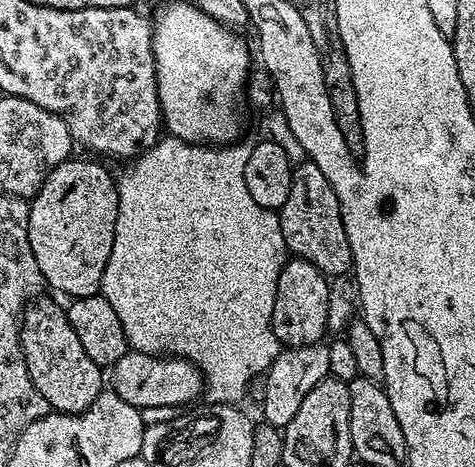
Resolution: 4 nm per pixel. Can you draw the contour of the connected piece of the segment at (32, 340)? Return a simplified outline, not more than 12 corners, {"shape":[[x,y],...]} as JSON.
{"shape":[[66,309],[22,311],[29,376],[60,414],[83,414],[105,374]]}

